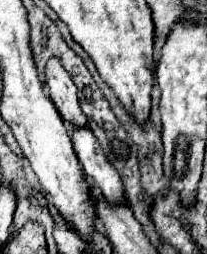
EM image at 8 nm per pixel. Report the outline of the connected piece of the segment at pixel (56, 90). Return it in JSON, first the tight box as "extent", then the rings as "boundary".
{"extent":[45,58,87,126],"boundary":[[[49,58],[49,62],[45,64],[45,86],[49,98],[53,100],[53,104],[65,120],[73,122],[75,126],[87,124],[87,118],[79,108],[77,86],[73,84],[65,66],[61,66],[59,58]]]}

